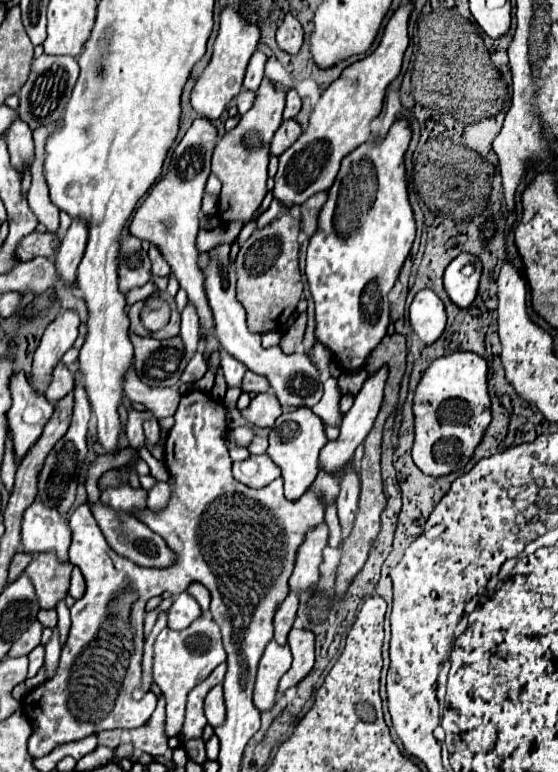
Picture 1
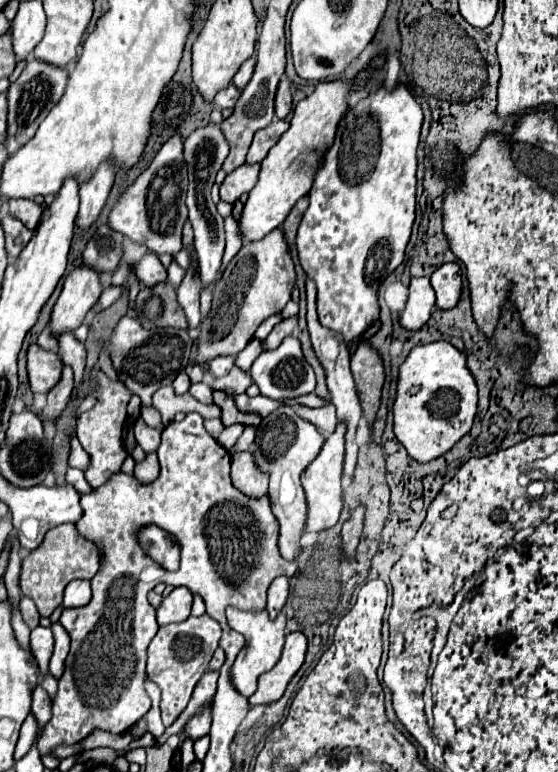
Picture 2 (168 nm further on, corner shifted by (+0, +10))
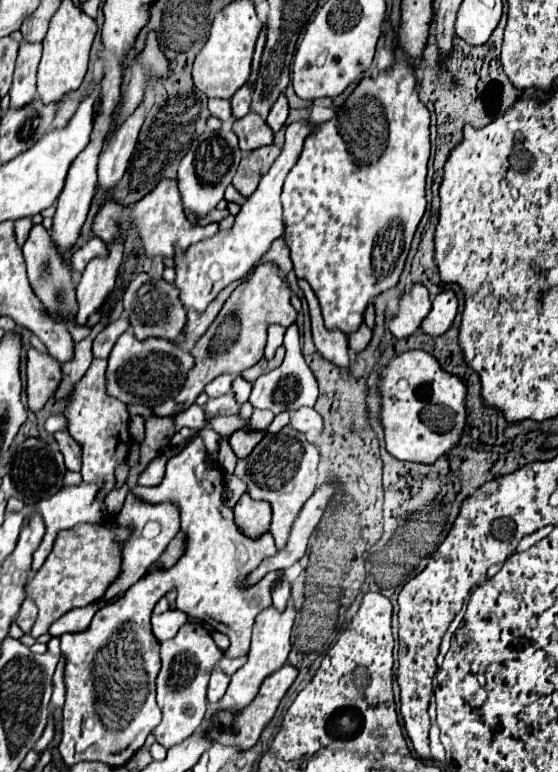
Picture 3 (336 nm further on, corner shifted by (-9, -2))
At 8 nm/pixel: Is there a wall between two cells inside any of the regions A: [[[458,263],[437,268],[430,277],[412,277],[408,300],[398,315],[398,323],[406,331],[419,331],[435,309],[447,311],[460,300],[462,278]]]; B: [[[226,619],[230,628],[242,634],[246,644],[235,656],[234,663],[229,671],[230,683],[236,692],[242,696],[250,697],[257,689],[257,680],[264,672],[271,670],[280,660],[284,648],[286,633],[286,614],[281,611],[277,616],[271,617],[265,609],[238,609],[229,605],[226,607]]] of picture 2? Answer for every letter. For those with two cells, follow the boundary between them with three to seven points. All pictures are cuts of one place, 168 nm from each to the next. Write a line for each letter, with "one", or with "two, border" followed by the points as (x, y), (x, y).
A: two, border (429, 277), (429, 285), (435, 296), (435, 308)
B: one

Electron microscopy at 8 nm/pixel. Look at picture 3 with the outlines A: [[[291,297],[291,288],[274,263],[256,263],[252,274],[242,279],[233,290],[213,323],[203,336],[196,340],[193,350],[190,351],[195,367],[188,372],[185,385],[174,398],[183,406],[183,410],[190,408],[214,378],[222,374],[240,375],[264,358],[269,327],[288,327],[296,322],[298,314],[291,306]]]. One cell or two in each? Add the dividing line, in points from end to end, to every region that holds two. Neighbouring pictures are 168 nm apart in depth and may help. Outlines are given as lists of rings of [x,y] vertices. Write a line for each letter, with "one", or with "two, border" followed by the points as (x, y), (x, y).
A: one

